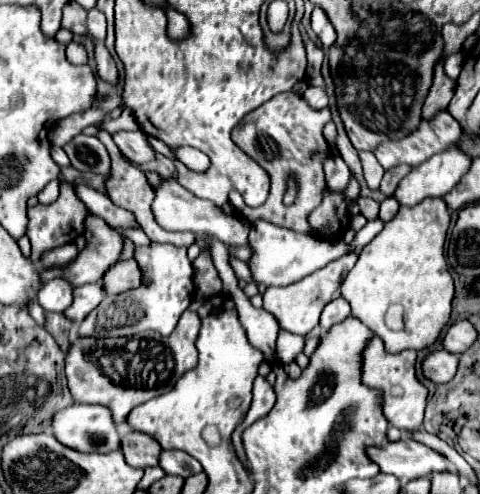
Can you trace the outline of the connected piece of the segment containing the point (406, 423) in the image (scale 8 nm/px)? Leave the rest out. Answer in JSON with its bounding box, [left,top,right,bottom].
[362,337,428,431]

